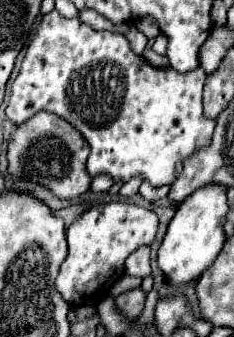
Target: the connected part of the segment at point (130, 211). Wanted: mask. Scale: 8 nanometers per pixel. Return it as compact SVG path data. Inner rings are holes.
M112 201L100 203L84 211L68 229L68 257L60 265L56 277L56 289L62 299L72 305L98 305L110 295L114 283L124 275L126 257L142 245L152 245L158 229L158 217L154 211L138 207L134 203Z

